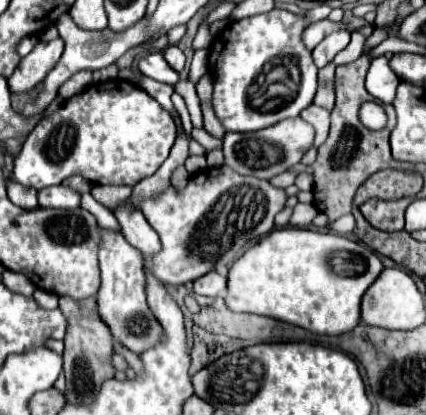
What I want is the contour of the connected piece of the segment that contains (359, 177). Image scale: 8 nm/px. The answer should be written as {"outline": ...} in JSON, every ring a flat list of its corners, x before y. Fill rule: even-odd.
{"outline":[[390,24,376,28,374,34,368,38,366,42,366,50,364,54,346,66,340,66,336,70,336,106,332,110,332,124,330,124,330,136,328,140,318,148,318,158,312,166,304,166,304,164,296,164,292,170,294,172,310,172,314,176,314,204,320,212,324,212,330,222,334,222,336,218,350,214,352,212,352,200,356,190,360,188,360,184,364,184,364,180,368,176,372,176,378,170,386,170,386,168,400,168,400,162,392,158,390,154,390,132,394,128,396,122,396,112,392,108,392,104,382,104,382,108,386,108,388,114,388,124,384,130,380,132,372,132,368,128,364,128,358,120,358,108,362,102,374,100,366,88,364,88,364,78,370,66,370,58,368,58,368,50,376,44,380,44,382,40,386,40,390,32]]}

